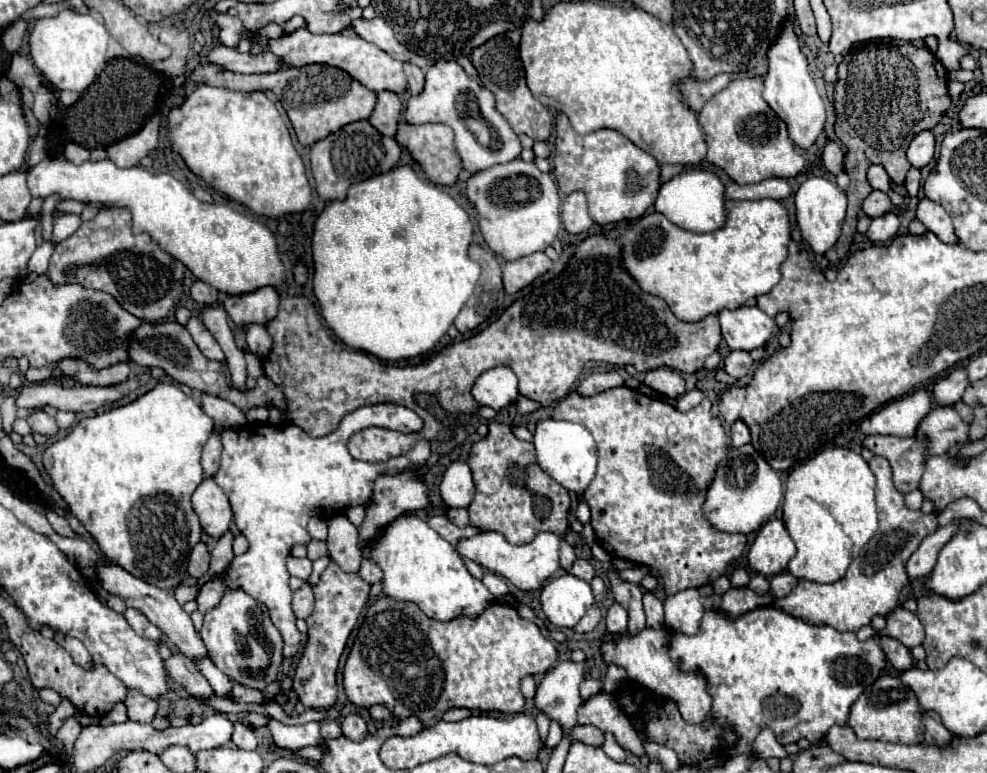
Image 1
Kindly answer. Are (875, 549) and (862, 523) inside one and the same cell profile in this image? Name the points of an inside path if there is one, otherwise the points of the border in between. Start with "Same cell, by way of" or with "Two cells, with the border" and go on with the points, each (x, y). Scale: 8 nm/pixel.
Two cells, with the border (845, 575), (852, 560), (860, 553), (860, 550), (864, 548), (879, 528), (875, 486)

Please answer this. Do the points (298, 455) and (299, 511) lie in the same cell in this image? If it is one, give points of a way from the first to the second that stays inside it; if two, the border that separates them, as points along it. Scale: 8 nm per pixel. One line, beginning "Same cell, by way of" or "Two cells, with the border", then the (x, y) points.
Same cell, by way of (295, 483)

